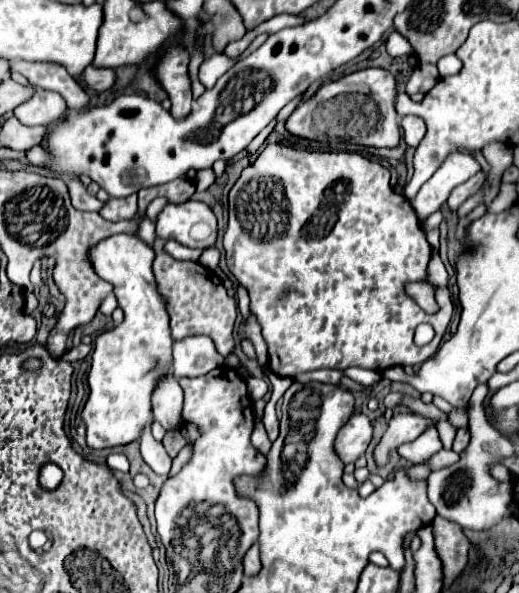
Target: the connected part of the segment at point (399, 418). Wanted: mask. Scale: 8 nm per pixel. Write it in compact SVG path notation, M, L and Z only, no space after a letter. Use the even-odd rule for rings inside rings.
M397 413L389 421L389 429L385 431L381 443L375 449L375 461L379 465L387 463L389 453L405 441L417 439L427 427L435 427L435 419L423 417L419 413Z

